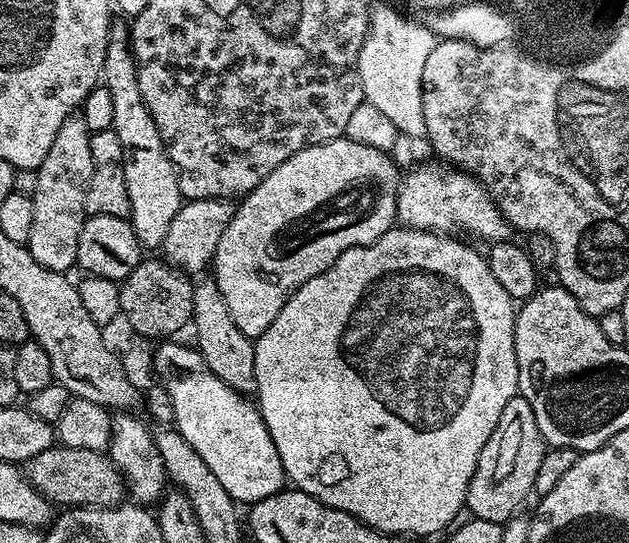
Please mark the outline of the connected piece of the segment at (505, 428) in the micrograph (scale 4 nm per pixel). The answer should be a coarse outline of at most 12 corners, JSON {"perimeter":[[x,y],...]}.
{"perimeter":[[525,398],[502,408],[464,504],[501,524],[532,494],[546,443]]}

